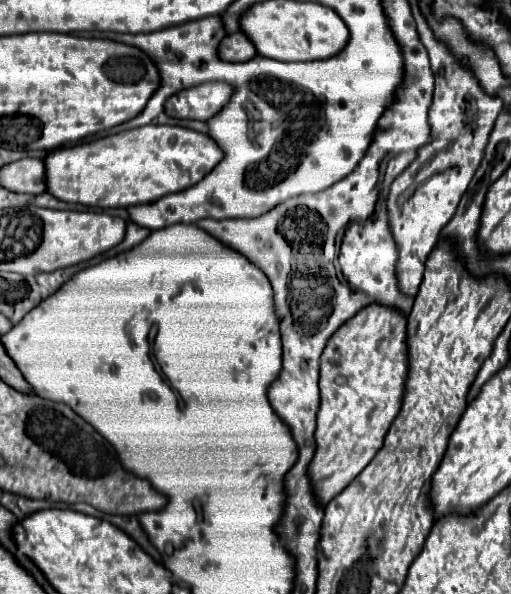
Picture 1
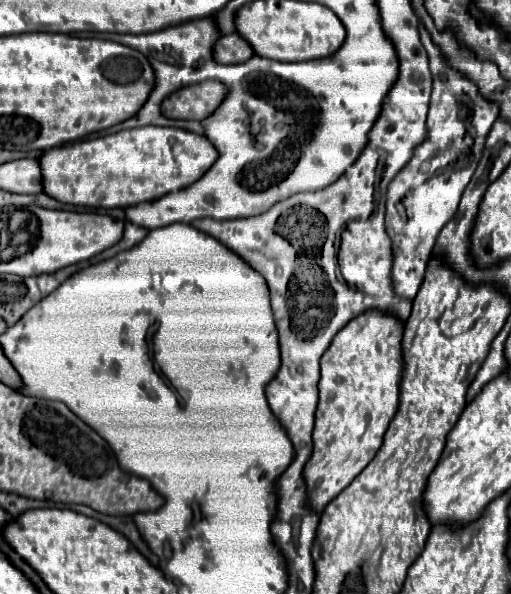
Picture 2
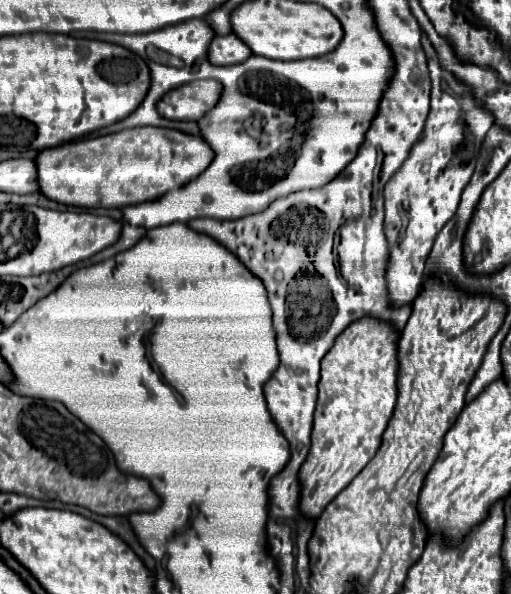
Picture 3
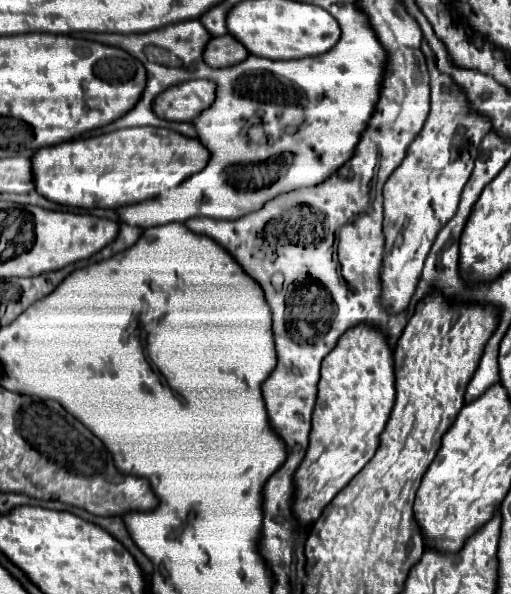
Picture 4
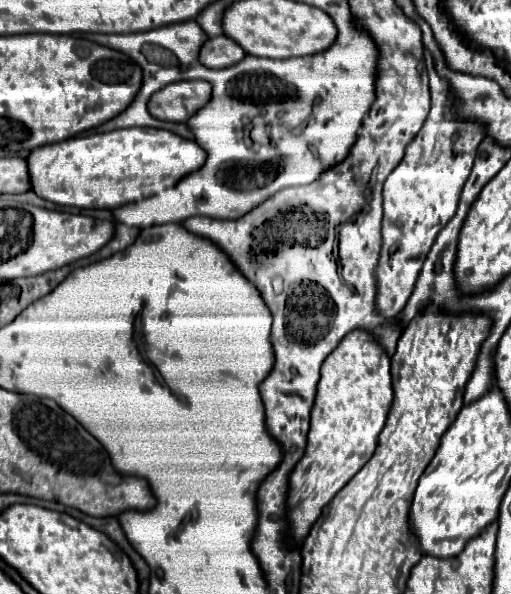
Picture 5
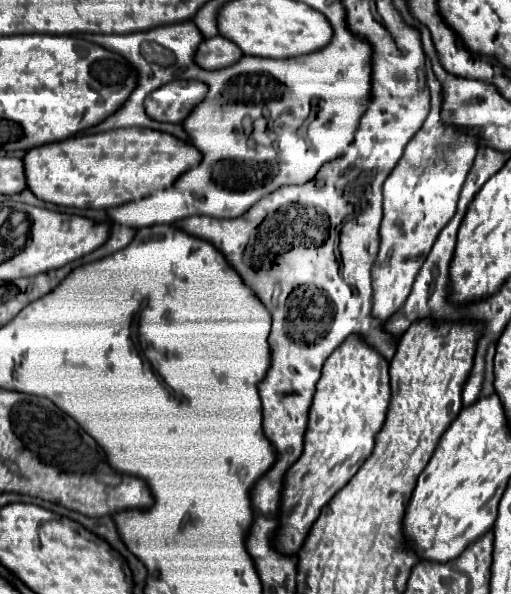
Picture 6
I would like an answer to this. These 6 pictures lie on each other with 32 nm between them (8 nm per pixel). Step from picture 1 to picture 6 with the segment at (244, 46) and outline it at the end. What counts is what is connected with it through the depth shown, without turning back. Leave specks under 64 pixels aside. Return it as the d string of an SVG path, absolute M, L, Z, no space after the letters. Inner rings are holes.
M214 36L214 38L204 40L198 46L196 62L198 62L198 66L202 66L206 70L218 70L218 68L236 64L236 60L240 60L242 56L244 54L240 52L240 48L236 44L232 44L228 38Z

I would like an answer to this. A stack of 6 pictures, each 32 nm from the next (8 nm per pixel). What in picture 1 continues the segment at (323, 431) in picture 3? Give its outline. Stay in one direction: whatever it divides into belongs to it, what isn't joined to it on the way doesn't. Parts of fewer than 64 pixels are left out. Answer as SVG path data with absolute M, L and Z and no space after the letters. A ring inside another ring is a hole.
M368 304L368 308L362 308L330 336L320 356L322 404L318 412L318 428L314 434L318 448L310 462L310 480L322 504L328 504L364 470L364 466L368 466L368 462L382 448L384 436L402 408L404 384L408 378L408 344L404 344L404 336L408 336L406 324L408 320L398 308Z

